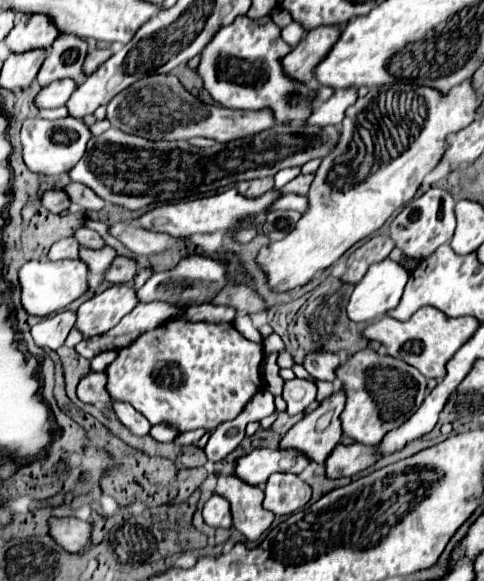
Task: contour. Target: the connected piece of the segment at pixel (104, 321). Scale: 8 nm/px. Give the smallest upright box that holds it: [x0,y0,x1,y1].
[76,285,136,339]

